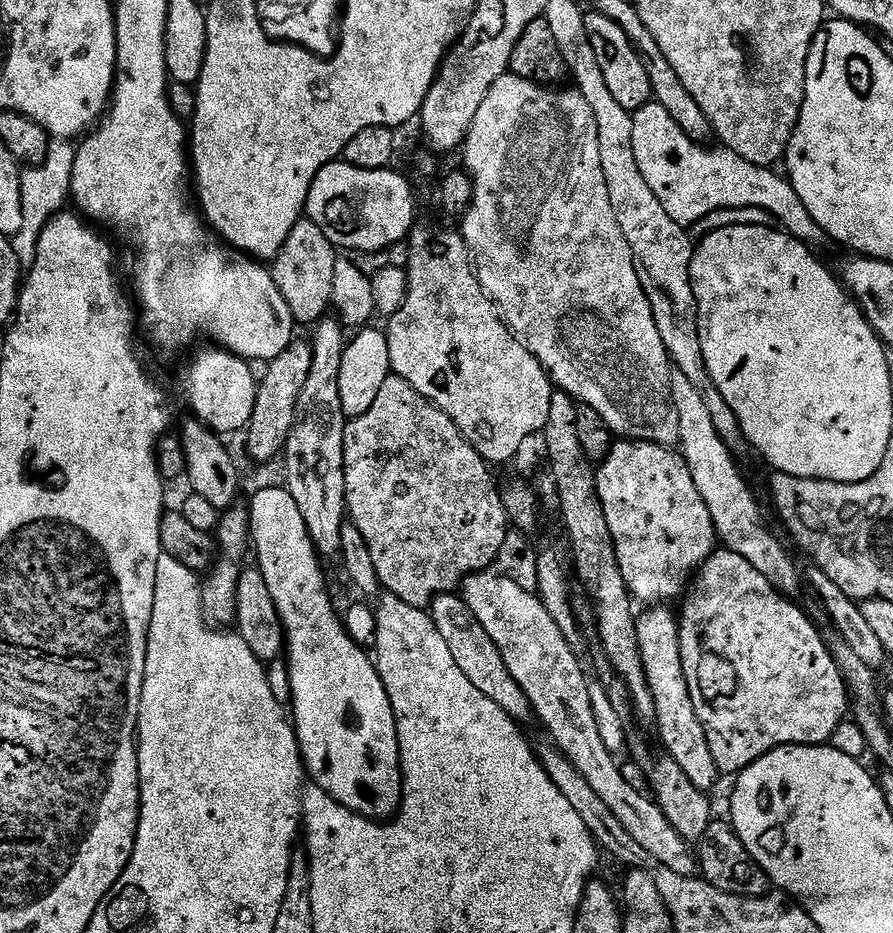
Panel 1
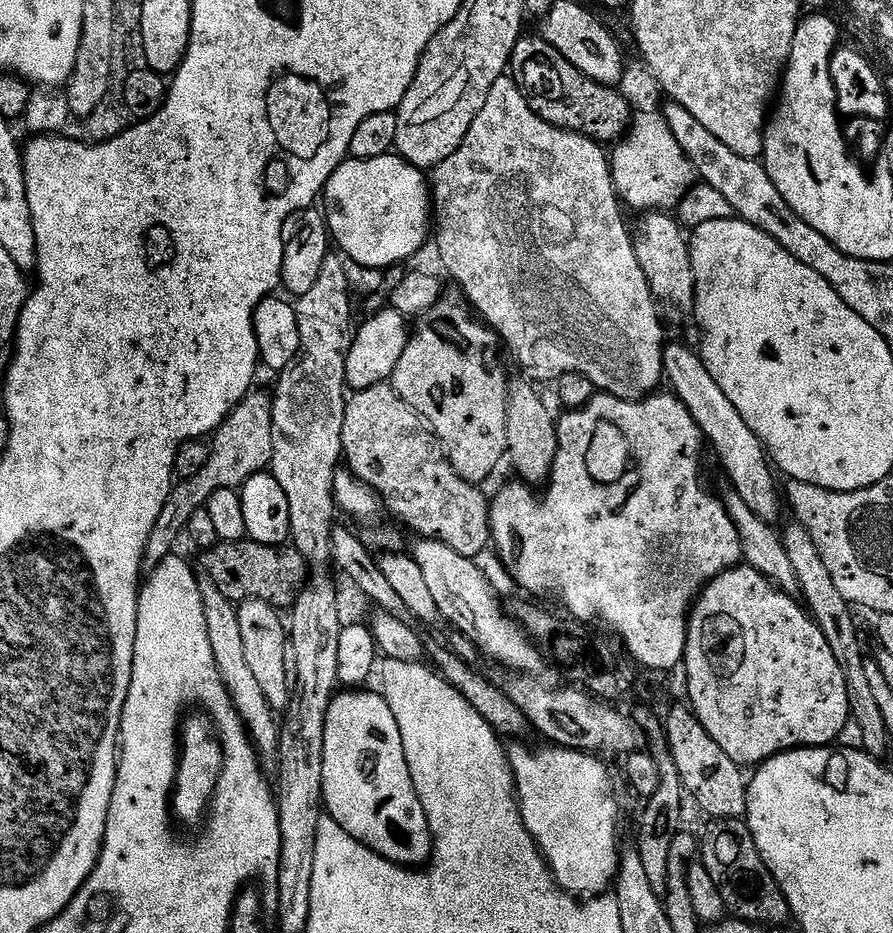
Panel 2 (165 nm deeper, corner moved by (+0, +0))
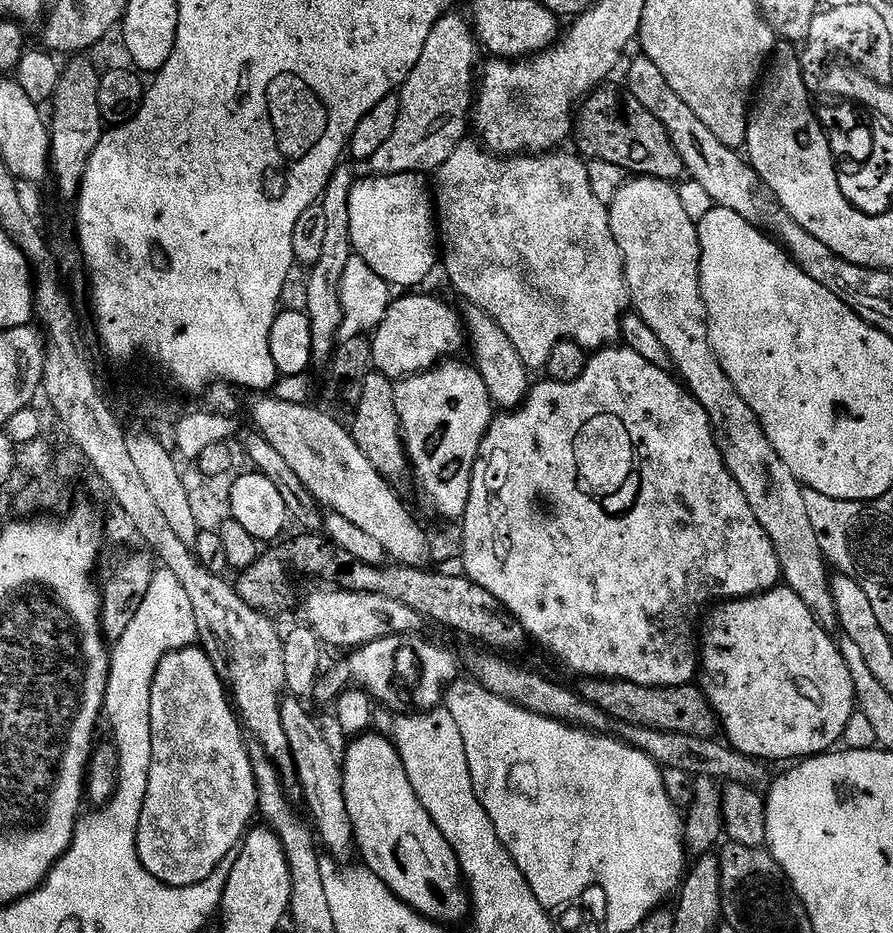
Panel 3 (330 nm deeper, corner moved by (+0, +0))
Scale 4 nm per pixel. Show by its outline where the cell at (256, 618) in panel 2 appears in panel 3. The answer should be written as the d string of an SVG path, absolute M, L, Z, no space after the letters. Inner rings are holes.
M291 694L285 695L280 704L282 714L282 730L286 730L286 738L290 741L290 754L294 758L296 778L299 791L304 791L304 800L308 803L307 815L314 825L319 843L336 852L352 852L352 823L346 810L346 794L344 793L344 770L341 757L336 756L330 741L324 737L320 724L308 713L303 699Z

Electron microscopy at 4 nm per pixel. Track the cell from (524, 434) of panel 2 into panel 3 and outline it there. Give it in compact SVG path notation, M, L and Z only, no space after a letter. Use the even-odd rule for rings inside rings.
M468 304L465 309L462 312L462 323L466 329L466 340L470 348L472 344L471 359L474 361L475 370L482 378L482 382L486 382L493 405L500 410L511 410L527 395L530 387L529 369L518 356L510 338L506 337L506 330L502 330L502 326L498 326L498 322L494 322L494 318L486 314L486 310L473 304Z

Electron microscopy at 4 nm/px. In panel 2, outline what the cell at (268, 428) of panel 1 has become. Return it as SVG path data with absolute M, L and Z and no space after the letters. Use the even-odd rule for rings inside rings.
M253 390L216 429L210 440L208 461L206 466L202 466L202 471L194 474L194 478L179 481L166 498L166 506L162 506L162 514L158 514L158 522L154 522L154 530L150 530L150 538L146 542L143 571L153 572L173 555L172 543L185 535L190 518L207 505L210 494L218 488L243 488L250 477L257 476L271 465L273 450L272 396Z

